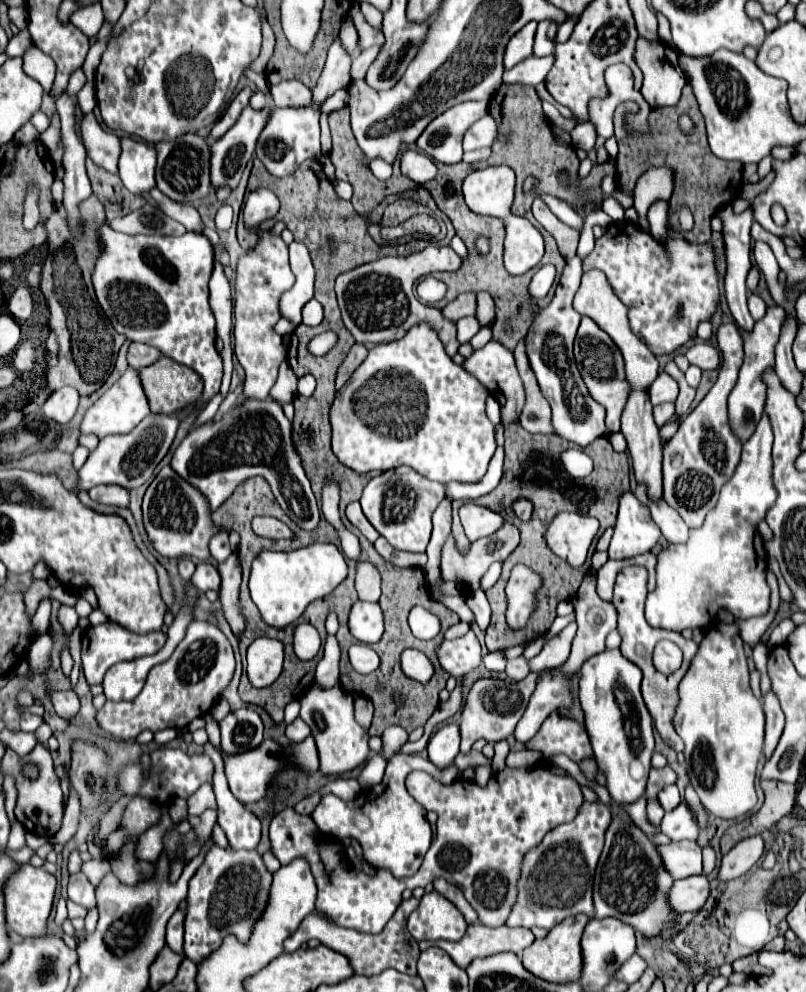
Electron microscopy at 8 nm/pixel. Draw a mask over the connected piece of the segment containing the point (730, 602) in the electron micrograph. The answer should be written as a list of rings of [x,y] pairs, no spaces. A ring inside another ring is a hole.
[[[766,415],[760,419],[756,433],[742,447],[742,461],[734,473],[734,477],[722,485],[718,505],[708,513],[706,521],[698,529],[690,529],[690,537],[682,545],[668,543],[658,553],[656,563],[656,589],[648,593],[646,599],[646,621],[652,627],[684,631],[684,629],[710,629],[716,623],[718,611],[726,609],[736,619],[750,619],[756,615],[764,615],[770,605],[770,587],[766,583],[766,549],[764,541],[758,533],[758,523],[764,521],[768,509],[776,501],[776,489],[772,483],[772,429]]]

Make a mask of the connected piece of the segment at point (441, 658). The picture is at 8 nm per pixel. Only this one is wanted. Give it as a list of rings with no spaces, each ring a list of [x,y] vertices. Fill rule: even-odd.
[[[468,631],[464,637],[442,641],[436,657],[444,671],[448,671],[452,677],[462,677],[466,671],[480,665],[482,647],[474,631]]]

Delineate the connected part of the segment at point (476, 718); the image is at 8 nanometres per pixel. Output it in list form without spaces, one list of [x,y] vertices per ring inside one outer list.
[[[530,673],[524,681],[512,683],[502,681],[496,677],[482,677],[472,683],[468,693],[464,695],[462,713],[460,713],[460,753],[468,753],[474,741],[486,739],[490,743],[496,743],[500,739],[506,739],[514,733],[514,727],[518,725],[520,717],[524,715],[524,709],[528,705],[530,695],[534,693],[538,685],[538,673]]]

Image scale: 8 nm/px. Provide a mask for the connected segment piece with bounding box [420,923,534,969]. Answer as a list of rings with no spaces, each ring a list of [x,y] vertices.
[[[474,923],[468,927],[466,937],[462,937],[460,941],[422,941],[420,949],[424,951],[428,947],[440,947],[452,957],[456,965],[466,969],[476,957],[488,957],[502,951],[522,955],[530,941],[534,941],[534,935],[530,929],[524,927],[502,925],[492,929],[482,923]]]

